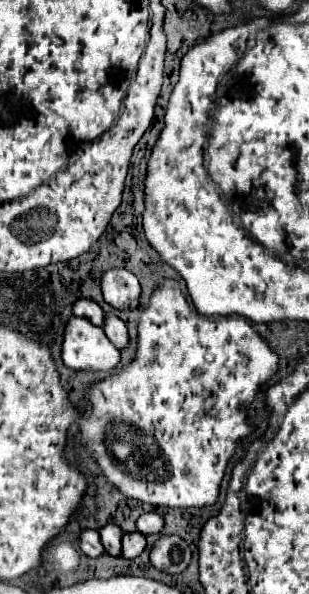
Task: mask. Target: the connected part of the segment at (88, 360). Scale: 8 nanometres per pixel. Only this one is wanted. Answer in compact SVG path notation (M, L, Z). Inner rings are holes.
M72 316L64 330L62 360L72 370L112 372L120 364L120 352L102 328Z

